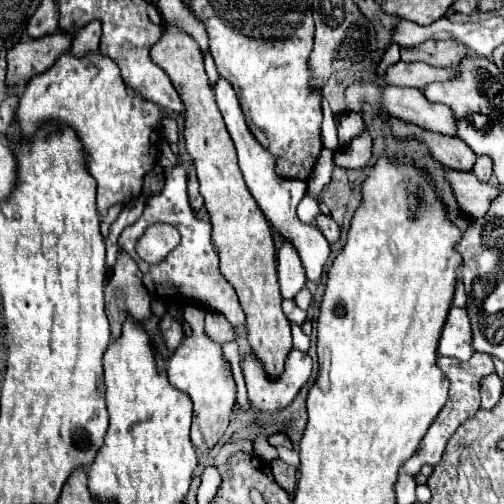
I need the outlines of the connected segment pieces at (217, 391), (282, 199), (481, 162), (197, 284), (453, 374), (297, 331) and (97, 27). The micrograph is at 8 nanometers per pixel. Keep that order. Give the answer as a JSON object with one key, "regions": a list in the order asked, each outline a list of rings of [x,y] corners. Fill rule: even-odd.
{"regions":[[[[185,306],[183,318],[191,326],[193,332],[189,338],[183,340],[183,344],[171,356],[169,366],[167,366],[167,376],[175,388],[189,394],[189,398],[193,400],[191,442],[197,450],[205,454],[205,450],[211,450],[219,442],[223,432],[227,430],[227,424],[233,412],[233,404],[235,404],[237,386],[231,374],[231,364],[227,362],[221,344],[213,342],[205,334],[205,310],[197,306]]],[[[219,78],[217,86],[215,86],[215,96],[219,100],[219,110],[225,118],[227,124],[227,132],[231,134],[235,148],[237,148],[237,158],[239,158],[239,168],[243,172],[245,184],[251,192],[251,196],[255,198],[255,202],[259,204],[261,212],[265,214],[265,218],[269,220],[269,224],[273,226],[273,230],[279,232],[279,236],[283,236],[285,240],[289,240],[289,244],[297,250],[301,264],[305,268],[305,274],[309,280],[319,282],[321,274],[323,274],[323,266],[329,258],[329,242],[325,240],[325,236],[321,234],[321,230],[315,224],[305,224],[297,218],[297,204],[301,202],[301,198],[305,196],[305,188],[307,182],[305,180],[283,180],[277,176],[275,172],[275,158],[273,154],[269,154],[253,136],[253,132],[247,126],[247,120],[243,116],[243,110],[239,106],[239,100],[235,96],[233,86],[225,80]]],[[[479,156],[477,162],[475,162],[475,168],[473,168],[473,174],[477,174],[477,178],[489,182],[491,176],[493,176],[493,162],[491,162],[491,158]]],[[[177,164],[175,168],[165,172],[163,190],[157,196],[147,198],[141,218],[121,232],[119,246],[125,248],[131,254],[131,258],[137,262],[139,270],[143,272],[143,284],[151,294],[159,294],[159,298],[169,296],[169,298],[187,298],[187,300],[199,302],[199,304],[207,306],[209,310],[221,312],[233,326],[241,326],[241,324],[245,324],[245,314],[237,302],[235,290],[231,288],[229,282],[223,282],[223,276],[219,272],[219,258],[217,258],[217,254],[213,254],[213,244],[211,244],[211,224],[207,220],[199,220],[195,210],[189,204],[187,168],[189,168],[189,164]],[[153,222],[167,222],[167,224],[175,226],[181,234],[179,246],[169,254],[169,258],[165,258],[159,264],[147,264],[135,252],[137,236],[141,236],[145,232],[145,228]]],[[[475,352],[467,362],[461,362],[457,358],[447,358],[447,356],[441,356],[437,360],[437,366],[443,370],[443,374],[449,378],[451,386],[449,386],[449,398],[447,398],[447,404],[441,408],[439,416],[435,418],[435,422],[429,426],[427,434],[423,436],[419,448],[415,450],[415,454],[403,464],[403,470],[407,474],[419,474],[421,466],[423,464],[439,464],[443,452],[445,452],[445,446],[449,442],[449,438],[453,436],[453,432],[457,430],[457,426],[461,422],[465,422],[465,418],[471,418],[477,410],[479,410],[479,382],[483,376],[489,376],[495,372],[495,366],[493,366],[493,358],[489,354],[483,354],[483,352]]],[[[293,324],[291,330],[293,330],[293,346],[303,350],[303,352],[307,352],[309,350],[309,336],[305,336],[301,332],[301,326],[297,326],[297,324]]],[[[91,20],[83,28],[79,28],[77,38],[73,40],[73,46],[71,46],[69,52],[75,54],[75,56],[83,56],[87,52],[95,52],[99,48],[99,38],[101,38],[101,22],[99,20]]]]}

